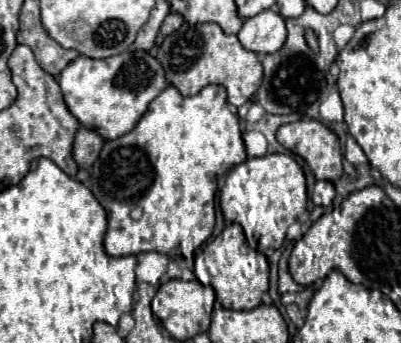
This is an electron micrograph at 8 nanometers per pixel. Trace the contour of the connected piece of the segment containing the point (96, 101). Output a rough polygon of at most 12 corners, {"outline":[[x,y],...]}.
{"outline":[[145,51],[79,57],[57,81],[105,141],[129,133],[167,87]]}

